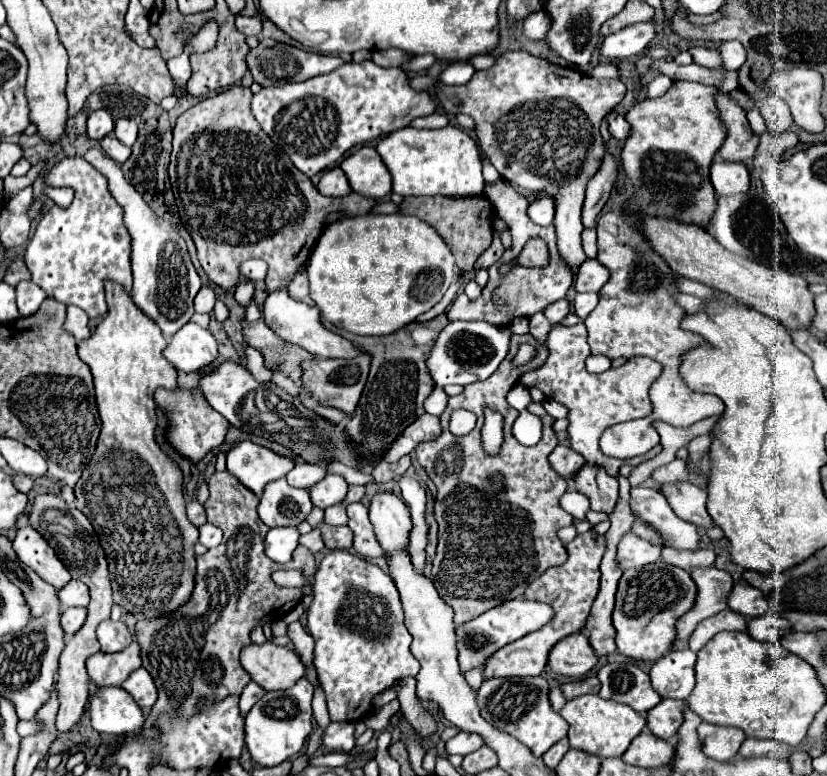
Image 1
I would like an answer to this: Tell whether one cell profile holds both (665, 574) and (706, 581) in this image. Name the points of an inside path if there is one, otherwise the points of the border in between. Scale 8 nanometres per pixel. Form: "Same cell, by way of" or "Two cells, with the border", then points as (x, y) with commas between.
Two cells, with the border (672, 649), (676, 638), (676, 623), (680, 617), (683, 617), (683, 614), (686, 614), (694, 606), (696, 600), (697, 587), (690, 573)

